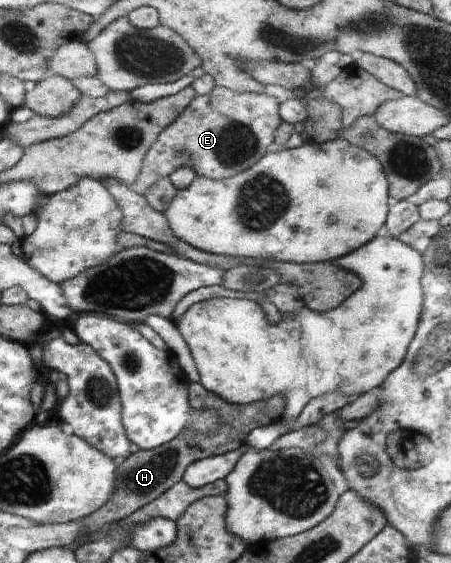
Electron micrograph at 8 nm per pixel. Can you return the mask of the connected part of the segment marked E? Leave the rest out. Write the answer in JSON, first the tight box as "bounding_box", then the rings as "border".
{"bounding_box":[130,86,280,196],"border":[[[216,86],[208,95],[196,95],[186,109],[164,131],[158,134],[144,157],[142,173],[130,189],[145,196],[151,187],[163,177],[170,177],[178,168],[189,167],[200,176],[213,180],[234,177],[266,153],[266,147],[274,141],[279,125],[280,102],[268,94],[238,93]]]}

